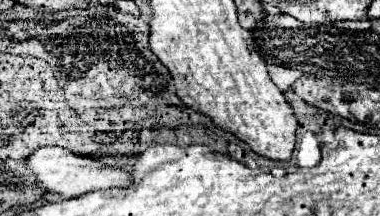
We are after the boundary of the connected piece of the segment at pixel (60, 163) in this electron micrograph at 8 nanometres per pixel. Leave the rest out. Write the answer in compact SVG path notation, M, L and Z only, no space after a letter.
M42 147L34 151L34 155L26 163L38 179L36 185L60 199L72 199L72 197L80 197L80 195L100 191L100 189L110 189L110 187L126 187L132 181L130 173L124 167L108 167L98 159L78 155L62 147Z

